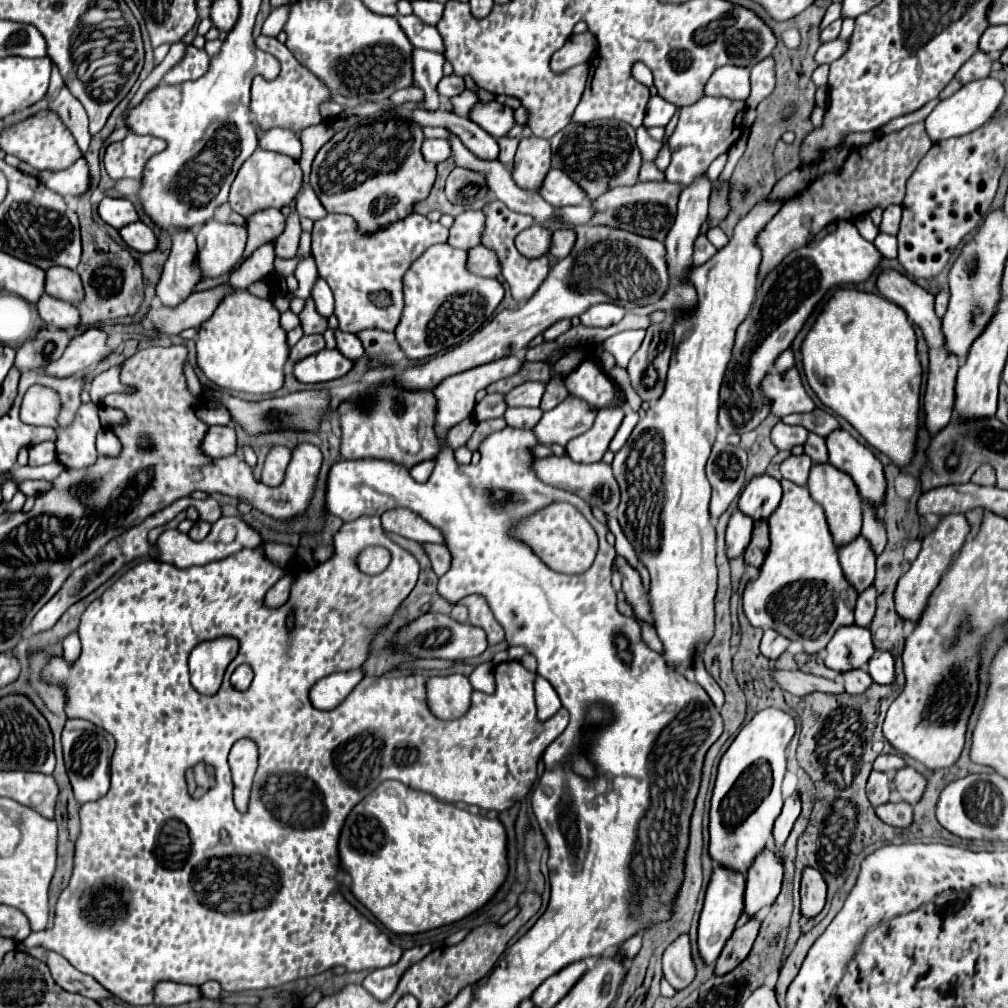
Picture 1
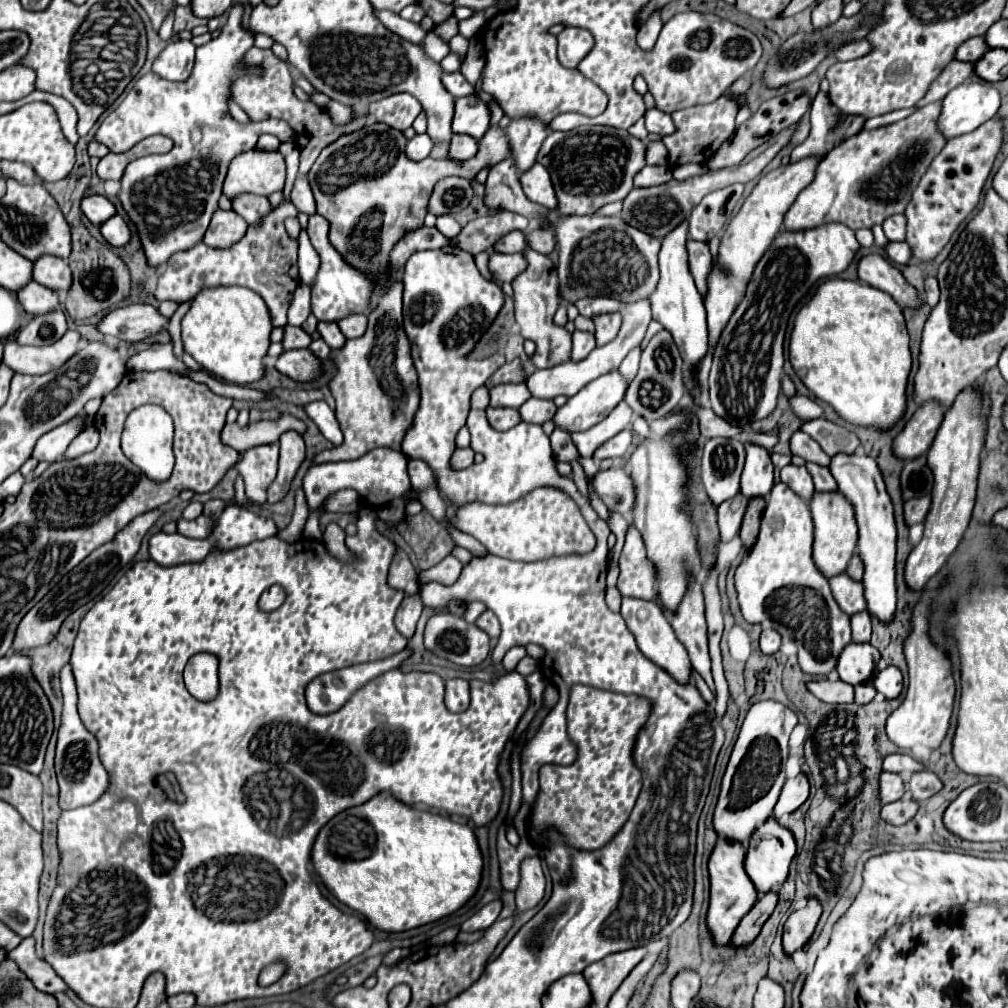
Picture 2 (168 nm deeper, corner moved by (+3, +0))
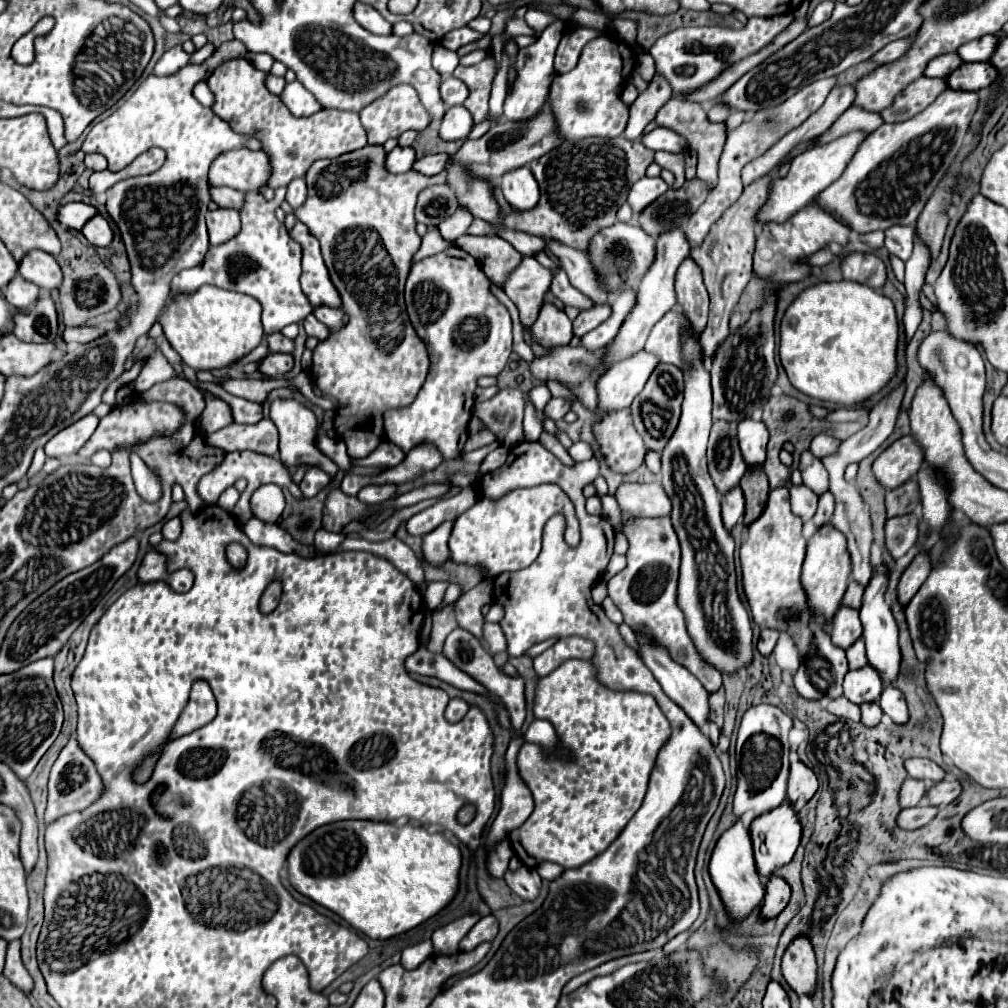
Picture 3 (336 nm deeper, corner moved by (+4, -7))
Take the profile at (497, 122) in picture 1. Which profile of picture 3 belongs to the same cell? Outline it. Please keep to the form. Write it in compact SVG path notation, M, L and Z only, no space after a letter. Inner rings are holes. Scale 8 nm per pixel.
M451 106L451 108L447 108L447 112L441 120L439 136L443 140L461 140L461 138L469 136L471 128L473 128L473 118L467 112L467 108L465 106Z

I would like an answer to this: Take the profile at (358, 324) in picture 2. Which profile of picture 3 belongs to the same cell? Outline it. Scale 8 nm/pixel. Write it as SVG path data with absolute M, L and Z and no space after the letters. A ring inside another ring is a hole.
M319 306L317 310L313 310L313 314L315 314L315 318L319 320L319 322L323 322L325 326L329 326L329 330L331 332L337 332L337 330L341 330L341 326L343 326L343 310L341 308L331 308L331 306Z

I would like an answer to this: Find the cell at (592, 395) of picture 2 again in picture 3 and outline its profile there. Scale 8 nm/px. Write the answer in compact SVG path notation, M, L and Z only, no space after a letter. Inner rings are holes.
M639 350L629 358L617 362L597 384L599 408L621 410L627 408L633 398L643 390L649 374L659 364L659 356L647 350Z

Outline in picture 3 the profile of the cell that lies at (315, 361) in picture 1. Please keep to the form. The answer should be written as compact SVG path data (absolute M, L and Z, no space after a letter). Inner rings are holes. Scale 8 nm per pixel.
M267 354L267 358L263 358L257 366L257 370L265 376L283 376L285 372L289 372L293 368L293 356L291 354Z

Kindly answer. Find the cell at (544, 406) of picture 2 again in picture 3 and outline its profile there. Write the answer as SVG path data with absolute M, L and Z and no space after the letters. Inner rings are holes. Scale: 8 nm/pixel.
M551 398L545 408L545 414L553 420L561 420L561 418L565 418L565 414L569 410L571 410L571 402L565 402L565 398Z

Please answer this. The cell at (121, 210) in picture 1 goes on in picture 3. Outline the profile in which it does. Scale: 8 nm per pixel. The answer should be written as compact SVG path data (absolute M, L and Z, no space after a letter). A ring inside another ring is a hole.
M69 202L65 206L59 208L57 212L57 220L67 226L69 230L81 230L83 224L93 216L97 214L97 210L89 204L81 204L81 202Z

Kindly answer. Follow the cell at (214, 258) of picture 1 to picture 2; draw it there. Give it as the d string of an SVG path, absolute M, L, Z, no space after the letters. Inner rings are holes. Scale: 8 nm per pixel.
M218 209L210 221L210 227L202 239L202 243L214 247L214 249L226 249L242 239L248 225L246 221L236 215L234 211L222 211Z

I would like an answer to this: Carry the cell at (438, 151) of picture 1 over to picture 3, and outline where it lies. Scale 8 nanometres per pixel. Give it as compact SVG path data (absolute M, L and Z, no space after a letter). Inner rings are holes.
M393 148L387 158L385 158L385 168L391 172L391 174L403 174L403 172L409 172L411 170L411 164L415 162L415 150L413 148Z

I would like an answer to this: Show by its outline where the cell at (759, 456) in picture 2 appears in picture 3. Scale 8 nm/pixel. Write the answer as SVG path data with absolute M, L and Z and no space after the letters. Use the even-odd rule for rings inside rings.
M745 418L739 422L739 446L747 466L761 468L765 462L765 448L767 448L767 428L763 422L753 418Z

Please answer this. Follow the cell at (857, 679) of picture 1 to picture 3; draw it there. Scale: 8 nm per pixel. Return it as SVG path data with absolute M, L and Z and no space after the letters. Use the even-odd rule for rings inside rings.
M877 702L875 704L863 704L861 706L861 722L865 726L873 728L873 726L877 726L881 722L881 718L883 718L883 710L879 708Z

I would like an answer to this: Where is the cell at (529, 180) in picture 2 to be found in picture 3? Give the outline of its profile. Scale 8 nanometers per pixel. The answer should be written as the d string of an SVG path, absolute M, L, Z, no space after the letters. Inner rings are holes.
M527 166L503 174L501 192L505 200L517 210L529 210L539 202L539 186Z

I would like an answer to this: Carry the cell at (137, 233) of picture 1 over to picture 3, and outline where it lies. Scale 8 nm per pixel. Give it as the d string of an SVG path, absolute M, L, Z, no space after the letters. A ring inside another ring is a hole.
M95 214L89 222L85 222L81 232L93 246L109 246L109 242L113 240L109 222L101 214Z

